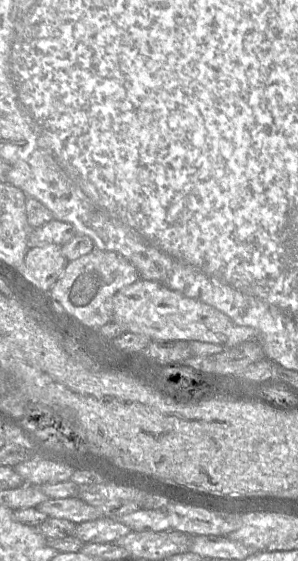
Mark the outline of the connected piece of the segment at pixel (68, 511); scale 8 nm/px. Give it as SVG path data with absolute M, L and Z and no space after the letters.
M79 497L47 499L35 508L48 517L66 519L75 524L94 521L102 517L101 511L85 503Z

